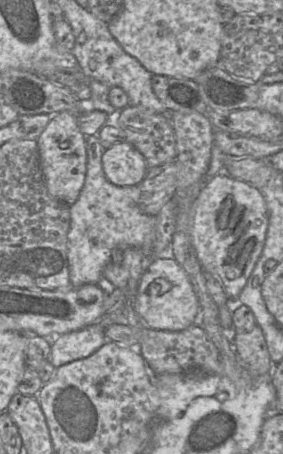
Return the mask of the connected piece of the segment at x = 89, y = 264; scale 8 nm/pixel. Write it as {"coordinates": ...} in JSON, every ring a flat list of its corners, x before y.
{"coordinates":[[97,135,86,136,87,165,85,182,76,202,69,206,70,227,67,235,67,256,69,277,73,288,87,284,97,284,102,279,105,267,112,262,112,253,116,248,137,247,148,259,157,258,154,252,156,236,156,217,142,213,138,207,140,190,138,185,117,186,112,184,103,171,102,156,106,149]]}

